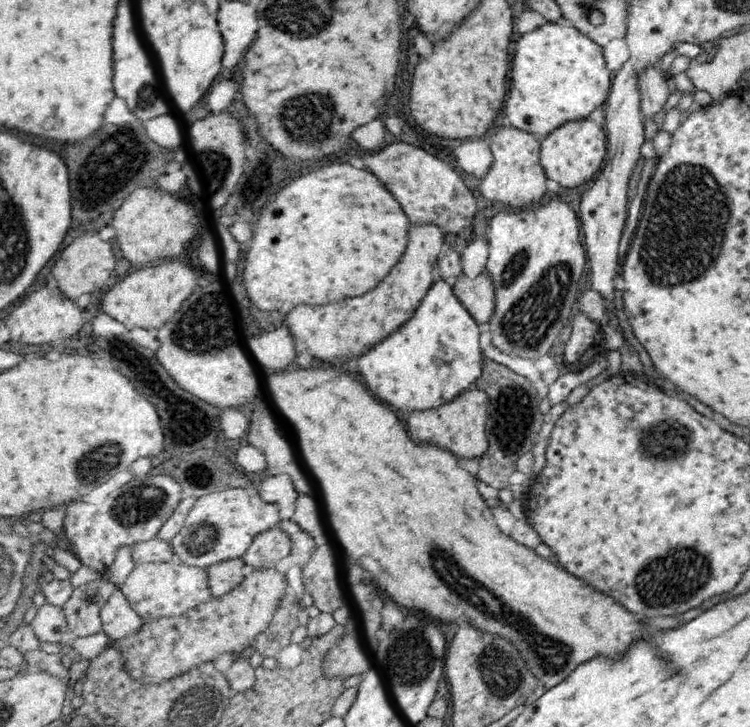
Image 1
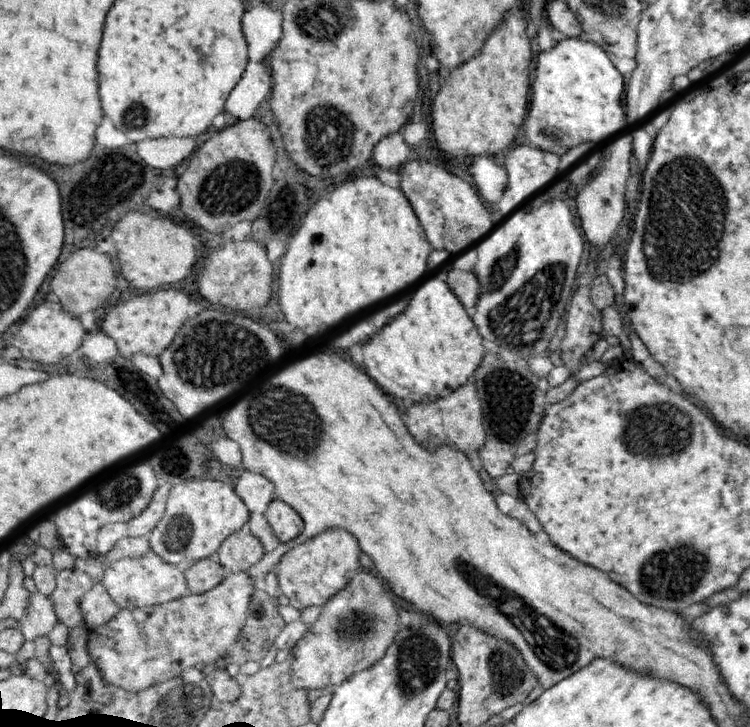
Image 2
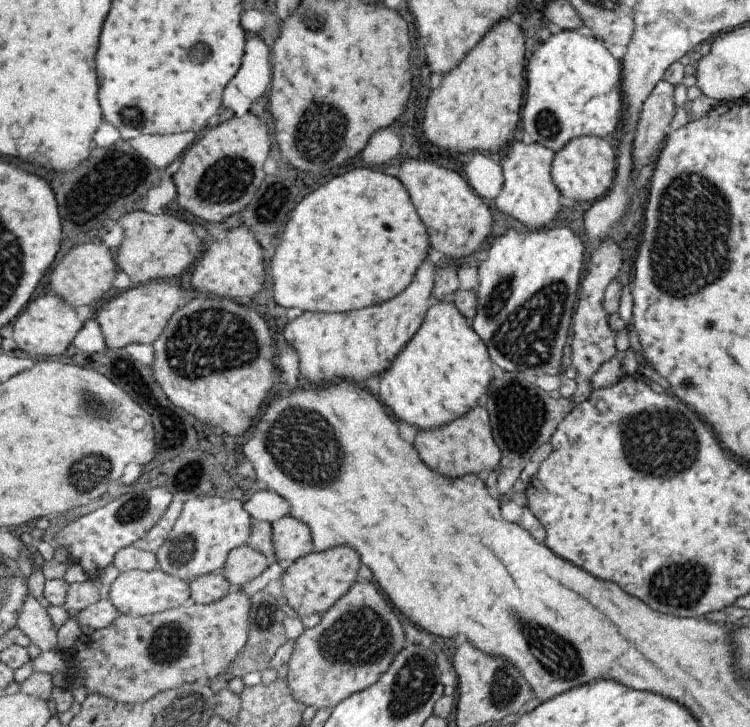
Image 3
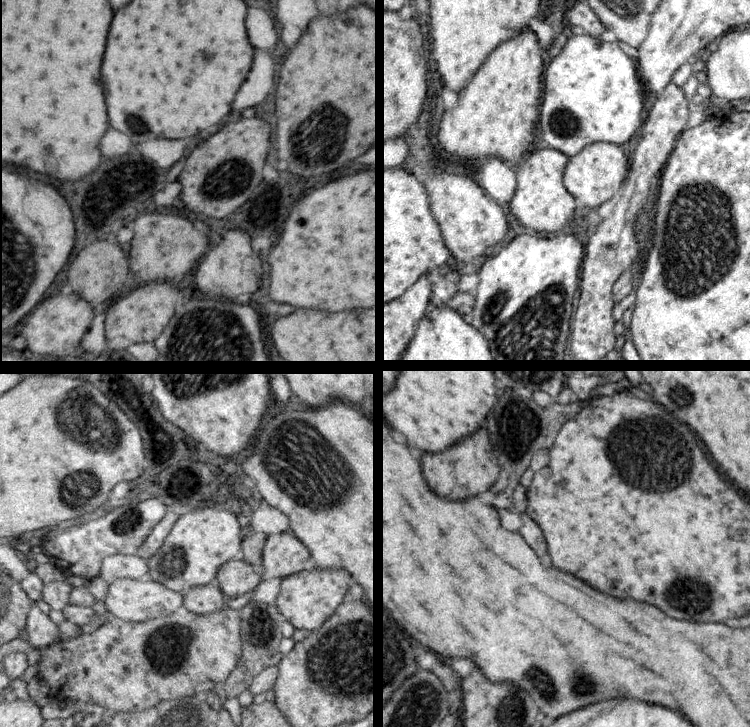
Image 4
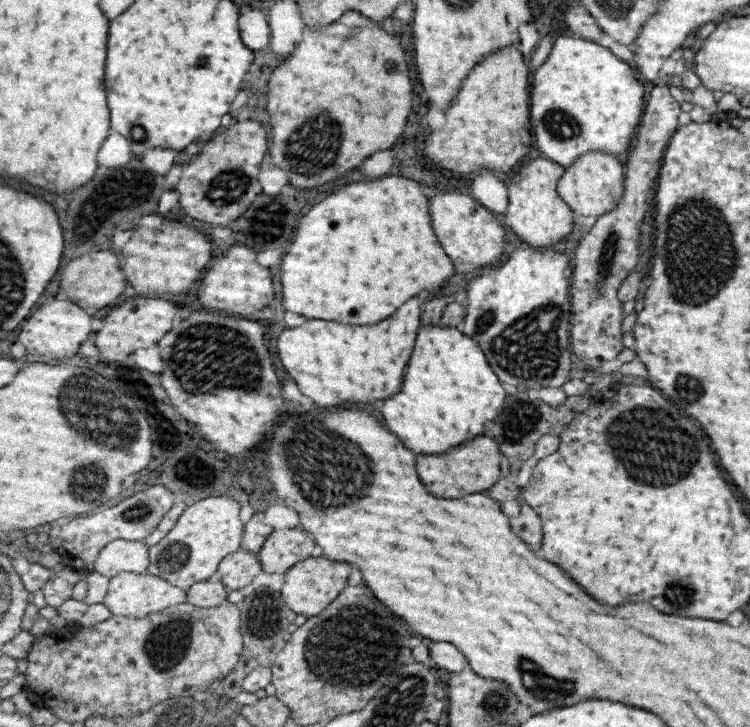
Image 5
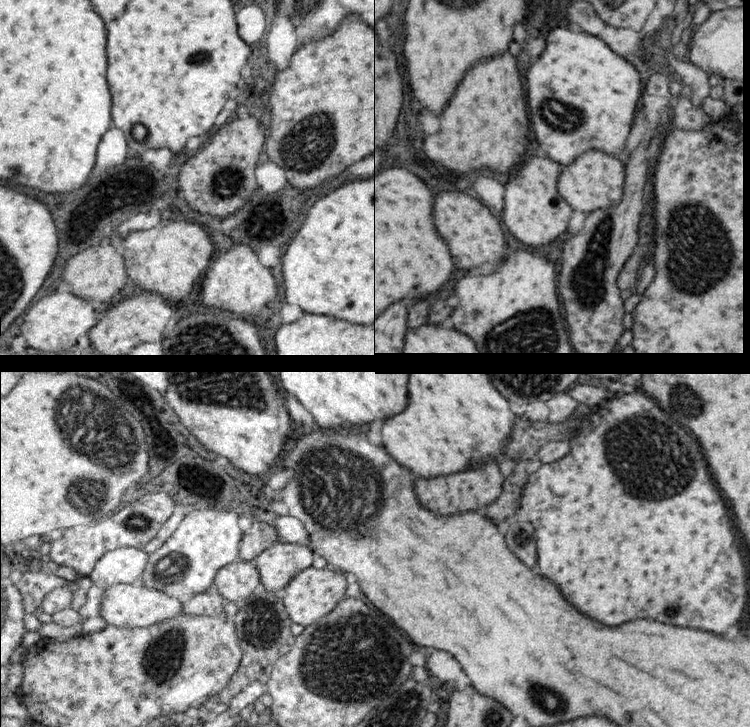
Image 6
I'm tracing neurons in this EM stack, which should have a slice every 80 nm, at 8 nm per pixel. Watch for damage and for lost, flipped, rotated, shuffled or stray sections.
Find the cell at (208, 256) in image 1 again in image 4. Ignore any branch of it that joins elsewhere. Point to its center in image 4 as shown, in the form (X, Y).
(232, 267)

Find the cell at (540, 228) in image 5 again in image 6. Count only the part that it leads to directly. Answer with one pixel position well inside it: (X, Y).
(537, 212)

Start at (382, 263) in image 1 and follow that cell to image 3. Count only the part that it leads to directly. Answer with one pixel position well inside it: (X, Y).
(357, 242)

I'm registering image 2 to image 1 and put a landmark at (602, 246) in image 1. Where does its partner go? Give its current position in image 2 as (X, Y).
(602, 235)

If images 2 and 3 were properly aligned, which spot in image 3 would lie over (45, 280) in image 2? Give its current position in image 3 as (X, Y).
(40, 272)

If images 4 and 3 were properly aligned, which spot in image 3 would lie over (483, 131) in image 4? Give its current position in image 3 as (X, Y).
(470, 133)

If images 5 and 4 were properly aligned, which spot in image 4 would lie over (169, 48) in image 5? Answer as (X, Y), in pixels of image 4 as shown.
(173, 50)

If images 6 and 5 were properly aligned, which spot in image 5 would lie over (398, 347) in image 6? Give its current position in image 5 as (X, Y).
(405, 358)

